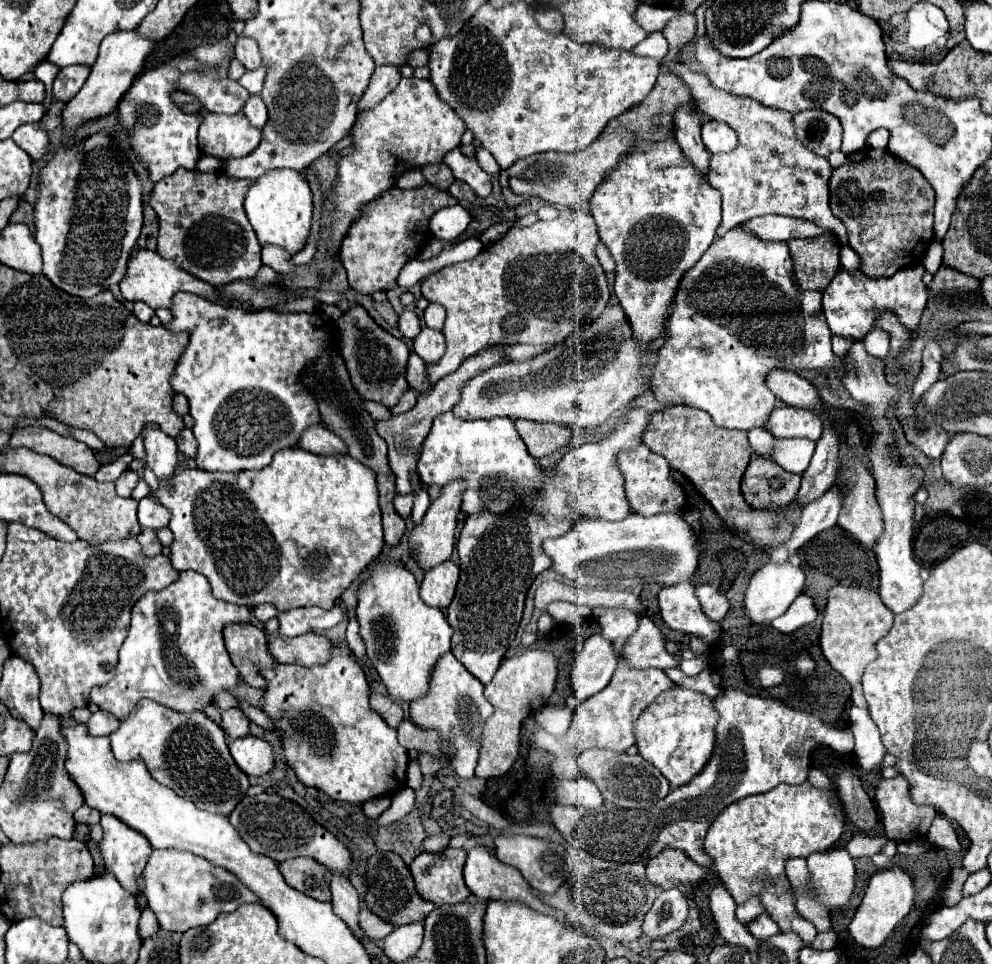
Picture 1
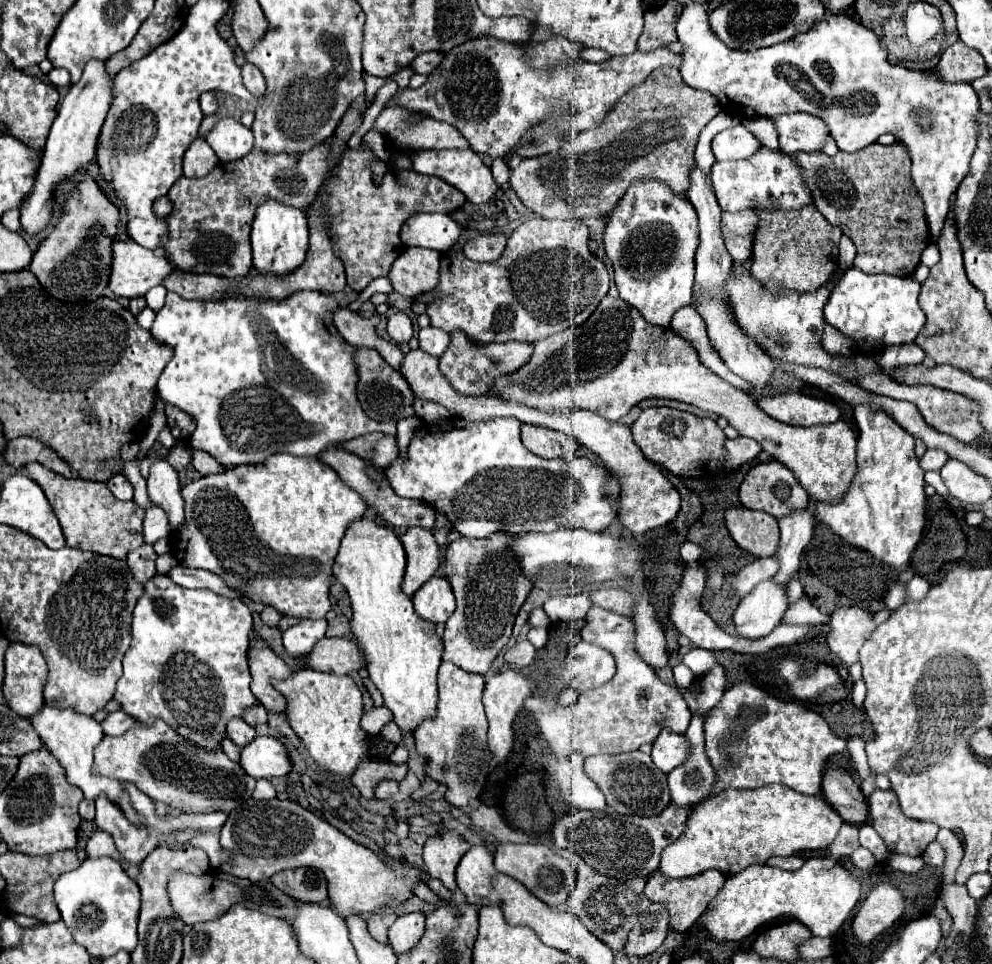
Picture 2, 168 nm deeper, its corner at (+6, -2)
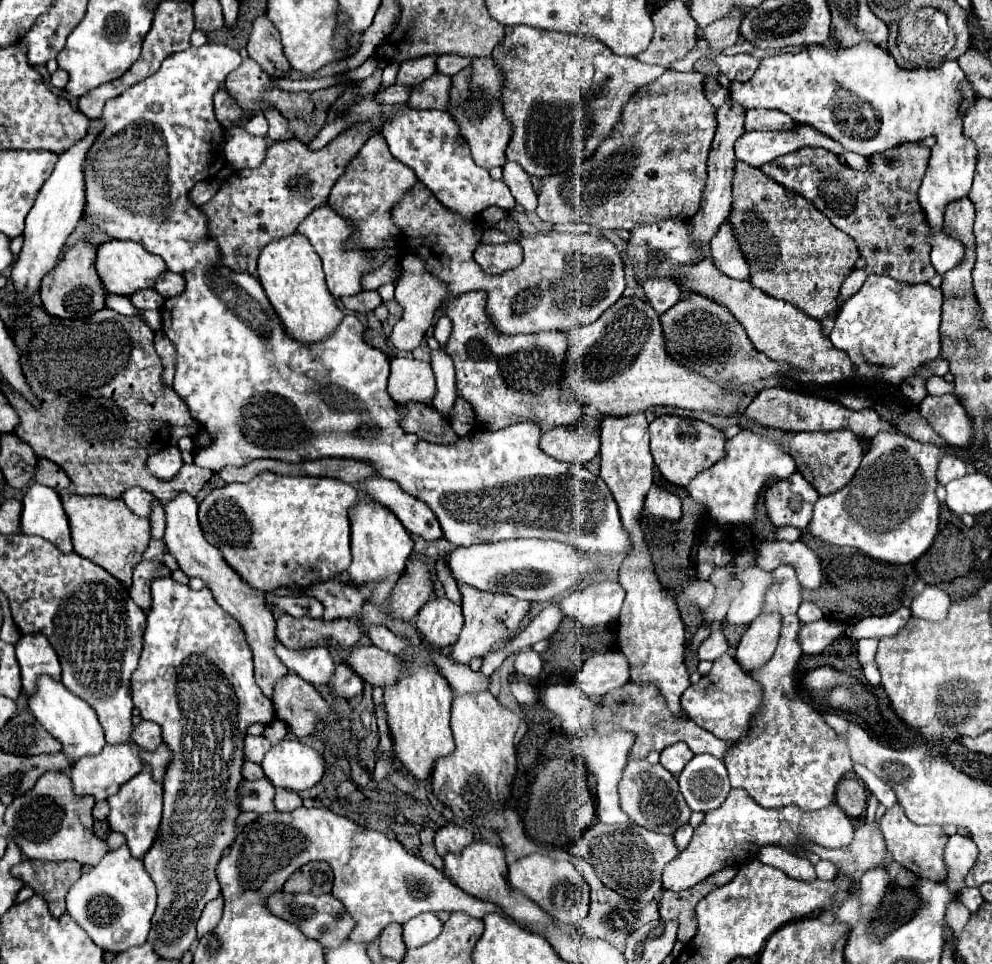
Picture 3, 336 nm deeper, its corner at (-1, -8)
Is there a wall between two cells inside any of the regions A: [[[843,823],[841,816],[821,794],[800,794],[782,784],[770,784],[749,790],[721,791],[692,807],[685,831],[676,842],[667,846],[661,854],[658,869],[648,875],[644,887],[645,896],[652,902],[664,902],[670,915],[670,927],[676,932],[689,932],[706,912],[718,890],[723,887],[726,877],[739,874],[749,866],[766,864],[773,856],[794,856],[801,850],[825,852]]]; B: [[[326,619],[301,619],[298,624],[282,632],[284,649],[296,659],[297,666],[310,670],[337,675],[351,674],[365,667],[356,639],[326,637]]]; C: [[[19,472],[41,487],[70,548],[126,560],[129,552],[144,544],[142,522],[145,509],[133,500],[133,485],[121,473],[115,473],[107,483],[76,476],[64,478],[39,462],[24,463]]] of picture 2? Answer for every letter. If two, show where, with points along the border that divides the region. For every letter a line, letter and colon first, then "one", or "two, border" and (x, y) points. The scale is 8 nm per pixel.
A: two, border (658, 869), (668, 877), (676, 878), (694, 875), (710, 868), (716, 869), (726, 876)
B: two, border (325, 637), (321, 637), (304, 656), (296, 659)
C: two, border (106, 483), (108, 489), (119, 499), (132, 500)

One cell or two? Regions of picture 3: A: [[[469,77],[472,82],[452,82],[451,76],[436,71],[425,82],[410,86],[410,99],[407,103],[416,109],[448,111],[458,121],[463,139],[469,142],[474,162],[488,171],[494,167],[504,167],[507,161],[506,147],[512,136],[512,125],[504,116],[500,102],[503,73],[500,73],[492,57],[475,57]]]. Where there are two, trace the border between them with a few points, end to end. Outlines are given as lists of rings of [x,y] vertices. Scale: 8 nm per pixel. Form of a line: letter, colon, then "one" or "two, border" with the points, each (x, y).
A: two, border (452, 82), (449, 89), (447, 110)

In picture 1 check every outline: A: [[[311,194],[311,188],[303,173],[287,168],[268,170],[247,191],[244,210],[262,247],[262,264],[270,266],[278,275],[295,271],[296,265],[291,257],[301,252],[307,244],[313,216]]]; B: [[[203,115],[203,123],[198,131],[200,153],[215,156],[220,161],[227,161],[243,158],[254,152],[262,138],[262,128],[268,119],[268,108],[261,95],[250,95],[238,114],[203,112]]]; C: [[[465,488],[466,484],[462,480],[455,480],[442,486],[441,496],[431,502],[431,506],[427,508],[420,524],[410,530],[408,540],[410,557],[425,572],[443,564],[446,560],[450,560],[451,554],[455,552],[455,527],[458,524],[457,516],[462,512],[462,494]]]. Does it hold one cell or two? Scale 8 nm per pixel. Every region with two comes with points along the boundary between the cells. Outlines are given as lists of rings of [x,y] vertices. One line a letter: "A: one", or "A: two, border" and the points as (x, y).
A: two, border (261, 246), (267, 244), (278, 245), (291, 255)
B: two, border (240, 112), (251, 124), (261, 129)
C: one

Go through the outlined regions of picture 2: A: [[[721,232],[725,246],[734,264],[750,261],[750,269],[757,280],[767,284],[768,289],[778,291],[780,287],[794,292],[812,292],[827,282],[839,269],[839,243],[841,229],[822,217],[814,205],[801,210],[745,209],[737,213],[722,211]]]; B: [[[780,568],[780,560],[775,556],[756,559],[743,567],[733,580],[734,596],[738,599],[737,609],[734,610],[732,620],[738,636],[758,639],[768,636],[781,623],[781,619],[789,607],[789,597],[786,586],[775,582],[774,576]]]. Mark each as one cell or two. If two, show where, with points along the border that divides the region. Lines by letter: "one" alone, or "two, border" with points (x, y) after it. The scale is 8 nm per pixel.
A: two, border (755, 209), (754, 211), (758, 215), (759, 221), (754, 233), (750, 260)
B: two, border (773, 578), (768, 577), (759, 581), (738, 601)

